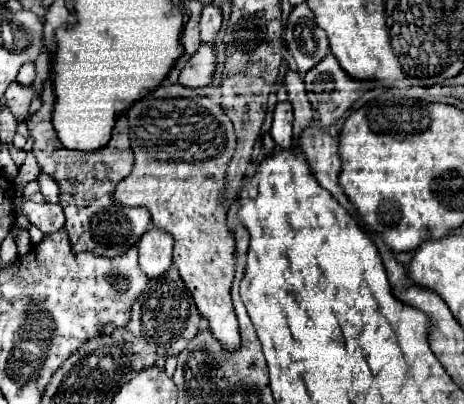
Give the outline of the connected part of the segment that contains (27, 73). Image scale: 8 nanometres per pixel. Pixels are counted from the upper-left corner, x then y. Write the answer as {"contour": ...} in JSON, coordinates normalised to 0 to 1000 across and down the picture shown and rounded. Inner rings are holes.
{"contour":[[[69,153],[65,158],[52,158],[43,168],[39,188],[34,188],[34,203],[43,203],[43,208],[69,208],[73,198],[78,198],[78,168],[73,168],[73,158]]]}

